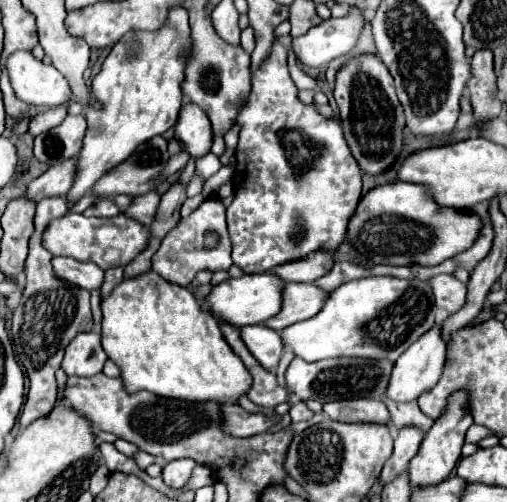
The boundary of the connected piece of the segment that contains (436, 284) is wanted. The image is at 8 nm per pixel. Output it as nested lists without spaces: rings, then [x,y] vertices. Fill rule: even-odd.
[[[438,274],[430,280],[430,286],[434,290],[436,296],[436,306],[446,310],[448,314],[456,312],[456,308],[460,308],[460,304],[464,304],[466,300],[466,284],[462,284],[460,280],[456,280],[450,274]]]

